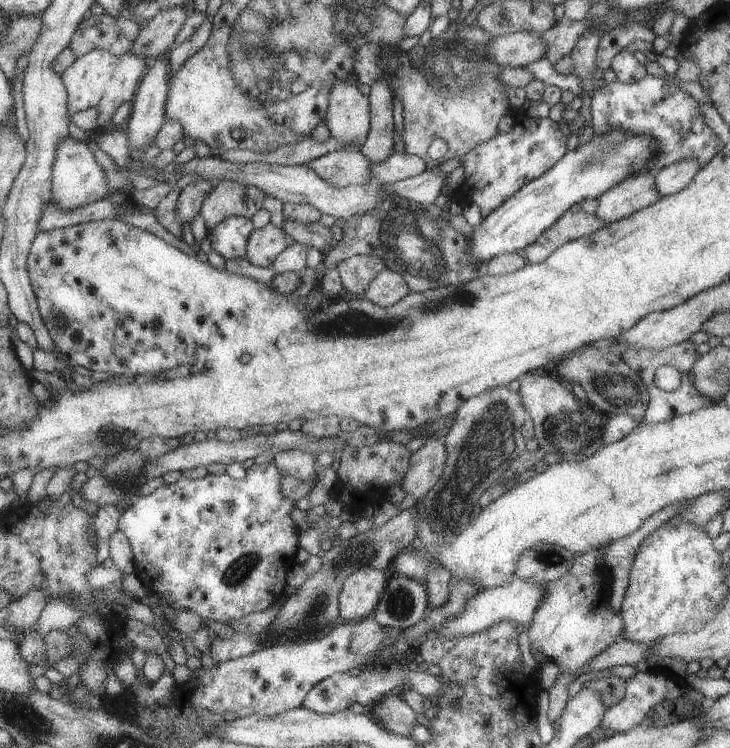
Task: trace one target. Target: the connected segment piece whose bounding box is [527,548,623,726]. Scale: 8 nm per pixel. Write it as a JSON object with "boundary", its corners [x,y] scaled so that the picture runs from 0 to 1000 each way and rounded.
{"boundary":[[[826,733],[785,742],[785,754],[768,773],[747,781],[749,794],[729,824],[722,840],[727,869],[741,870],[764,890],[759,913],[751,924],[749,963],[760,969],[778,939],[777,917],[815,876],[837,864],[853,845],[853,829],[834,810],[836,770],[825,747]]]}

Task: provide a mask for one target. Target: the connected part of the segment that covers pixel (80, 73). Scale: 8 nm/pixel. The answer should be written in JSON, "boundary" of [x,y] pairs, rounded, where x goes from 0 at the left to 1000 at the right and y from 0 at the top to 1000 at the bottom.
{"boundary":[[[127,66],[110,75],[86,99],[93,118],[99,154],[130,143],[147,120],[147,110],[158,99],[160,78],[144,66]]]}

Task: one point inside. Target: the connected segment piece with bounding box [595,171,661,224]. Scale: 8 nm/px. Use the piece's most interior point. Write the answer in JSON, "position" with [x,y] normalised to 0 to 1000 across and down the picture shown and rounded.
{"position":[862,262]}

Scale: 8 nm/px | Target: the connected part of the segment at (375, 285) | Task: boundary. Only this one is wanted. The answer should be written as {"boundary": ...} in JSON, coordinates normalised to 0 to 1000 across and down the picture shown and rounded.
{"boundary":[[[529,357],[505,378],[499,394],[500,400],[505,400],[511,406],[532,410],[549,401],[560,390],[562,386],[552,370]]]}

